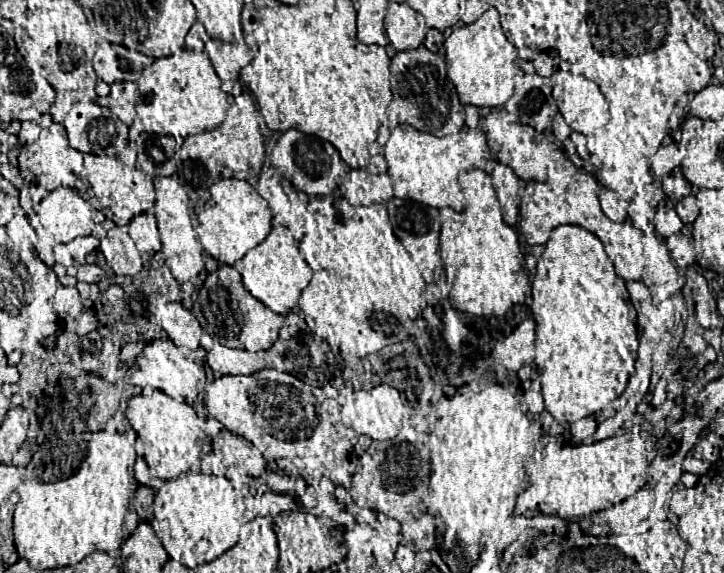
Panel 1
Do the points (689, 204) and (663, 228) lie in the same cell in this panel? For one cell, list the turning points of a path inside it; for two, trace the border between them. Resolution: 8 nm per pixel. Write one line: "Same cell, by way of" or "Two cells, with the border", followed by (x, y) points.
Two cells, with the border (673, 205), (676, 209), (676, 212), (678, 213), (678, 216), (680, 216), (680, 220), (682, 220), (682, 222), (687, 225)

